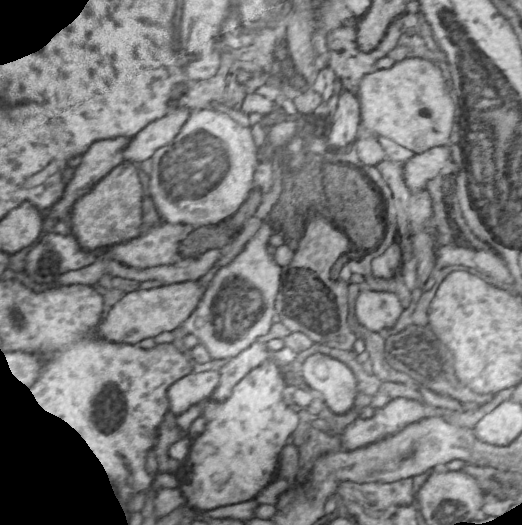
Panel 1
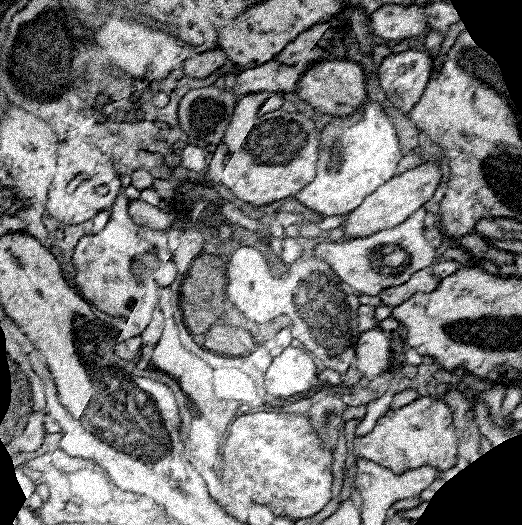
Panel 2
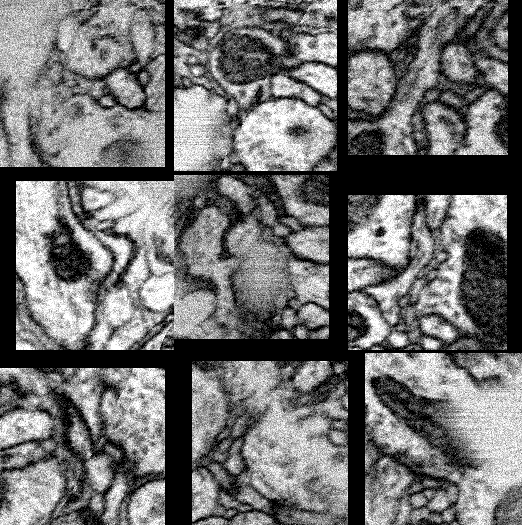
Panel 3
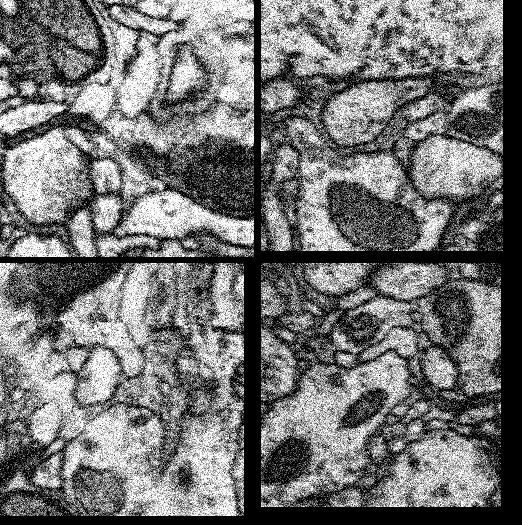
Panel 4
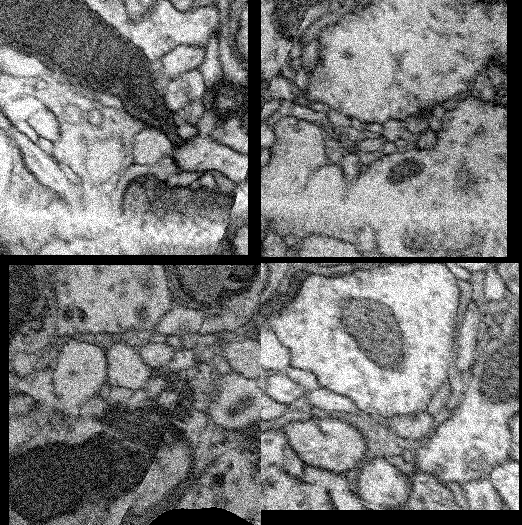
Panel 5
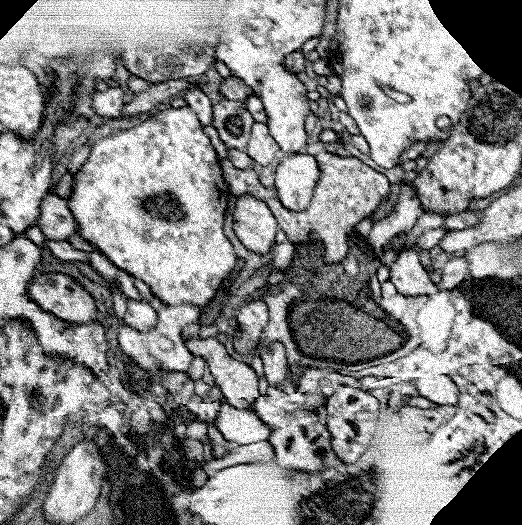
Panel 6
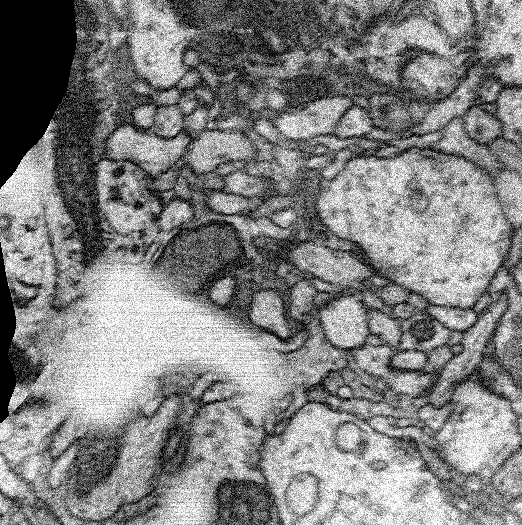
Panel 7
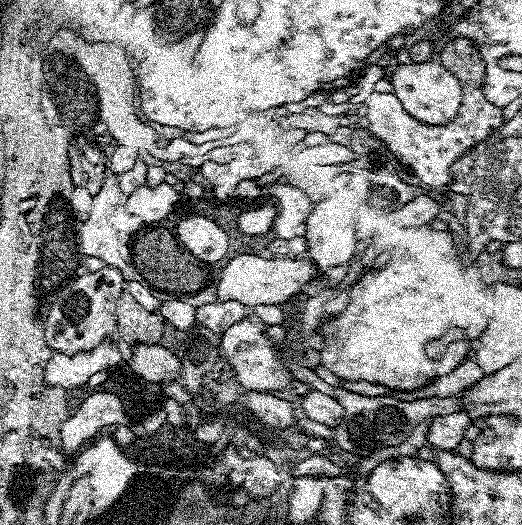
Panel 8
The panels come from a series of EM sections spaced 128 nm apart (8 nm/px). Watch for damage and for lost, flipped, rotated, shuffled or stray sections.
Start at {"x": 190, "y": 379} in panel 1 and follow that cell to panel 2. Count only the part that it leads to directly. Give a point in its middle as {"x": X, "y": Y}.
{"x": 443, "y": 269}

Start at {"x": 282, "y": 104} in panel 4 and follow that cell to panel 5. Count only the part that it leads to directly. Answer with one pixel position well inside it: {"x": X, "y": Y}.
{"x": 381, "y": 484}

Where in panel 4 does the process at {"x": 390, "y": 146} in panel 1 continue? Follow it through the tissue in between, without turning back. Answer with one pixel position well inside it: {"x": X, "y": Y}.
{"x": 133, "y": 19}

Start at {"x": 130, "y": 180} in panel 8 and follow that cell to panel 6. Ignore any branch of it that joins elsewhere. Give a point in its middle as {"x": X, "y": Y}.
{"x": 454, "y": 275}

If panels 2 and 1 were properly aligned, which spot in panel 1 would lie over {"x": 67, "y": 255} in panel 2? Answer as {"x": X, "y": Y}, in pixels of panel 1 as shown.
{"x": 427, "y": 45}

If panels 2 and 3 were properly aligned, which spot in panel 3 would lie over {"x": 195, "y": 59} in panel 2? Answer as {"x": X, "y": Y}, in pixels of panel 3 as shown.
{"x": 269, "y": 10}

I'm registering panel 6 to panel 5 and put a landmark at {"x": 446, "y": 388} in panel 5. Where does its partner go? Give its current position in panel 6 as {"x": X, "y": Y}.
{"x": 78, "y": 160}

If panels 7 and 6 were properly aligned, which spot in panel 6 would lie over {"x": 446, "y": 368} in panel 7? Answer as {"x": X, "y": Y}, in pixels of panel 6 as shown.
{"x": 250, "y": 84}

